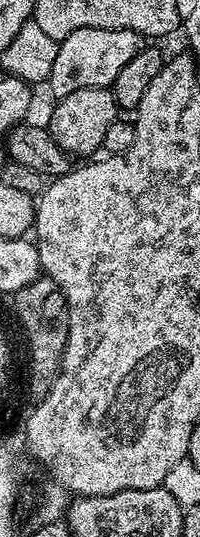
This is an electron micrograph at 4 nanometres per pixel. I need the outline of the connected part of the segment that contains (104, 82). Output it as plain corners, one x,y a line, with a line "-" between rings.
83,28
74,30
74,34
59,41
58,54
52,71
47,78
47,87
52,87
53,97
59,98
66,94
74,94
74,90
87,88
111,88
114,78
118,78
118,70
134,58
140,49
145,47
145,37
134,30
110,30
109,28

